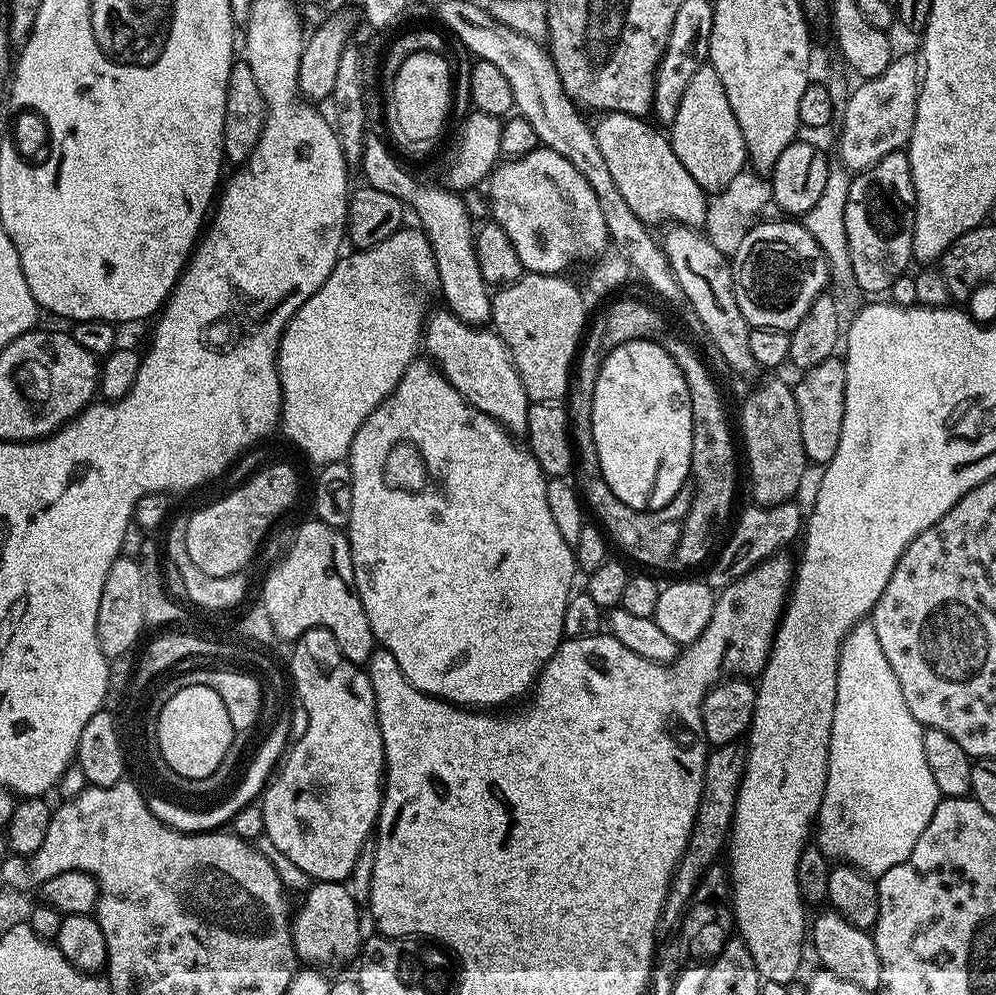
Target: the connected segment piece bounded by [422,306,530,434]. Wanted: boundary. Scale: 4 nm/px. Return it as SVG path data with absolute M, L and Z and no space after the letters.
M440 306L434 312L425 319L422 333L422 348L428 351L427 359L440 369L467 404L494 418L507 432L527 433L530 401L502 338L487 327L462 322L447 307Z

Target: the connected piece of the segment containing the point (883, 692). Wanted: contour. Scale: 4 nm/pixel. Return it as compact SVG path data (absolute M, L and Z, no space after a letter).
M871 619L859 620L846 634L840 647L838 658L838 682L836 683L836 701L834 702L834 722L830 730L830 746L828 747L828 777L826 790L822 794L820 814L814 821L814 840L824 855L832 862L843 862L859 868L867 876L878 878L886 870L898 866L898 862L906 862L910 858L910 850L914 850L914 842L922 838L922 830L930 826L930 818L934 818L934 810L940 805L941 795L938 782L934 782L934 774L930 774L930 765L926 763L926 750L922 750L922 738L925 727L919 724L910 714L906 706L906 698L902 698L902 686L898 686L898 678L894 670L890 670L890 662L886 662L886 653L882 651L882 642L878 642L878 634L874 630Z

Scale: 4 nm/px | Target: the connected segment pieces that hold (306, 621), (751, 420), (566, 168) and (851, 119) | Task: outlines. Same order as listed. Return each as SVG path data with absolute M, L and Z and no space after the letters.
M309 518L296 532L284 561L264 580L264 597L262 603L266 614L270 616L275 635L281 640L295 642L311 628L323 628L329 636L335 638L342 654L352 664L367 665L368 659L376 651L378 645L376 635L370 630L370 622L366 618L366 610L362 610L362 602L356 593L356 585L352 583L352 555L347 535L339 528L326 526L320 520Z
M784 380L762 381L740 408L740 432L744 435L744 452L748 455L748 476L752 479L752 496L756 499L753 501L766 508L789 503L804 480L804 471L810 468L802 446L802 426L793 385Z
M543 146L527 152L525 156L497 163L486 188L490 197L490 216L495 224L506 230L506 238L510 238L513 243L525 273L537 272L543 276L564 274L571 264L576 264L579 260L592 262L605 255L610 239L598 199L588 184L572 184L572 180L574 181L574 173L570 162L566 162L562 154L554 154L554 150Z
M897 55L878 74L869 80L861 79L853 87L846 105L846 116L838 126L840 132L839 163L849 173L864 172L874 162L886 158L886 154L899 152L912 137L912 127L918 106L922 64L915 55Z

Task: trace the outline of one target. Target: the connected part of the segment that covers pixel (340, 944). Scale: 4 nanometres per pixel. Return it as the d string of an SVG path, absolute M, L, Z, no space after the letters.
M322 880L313 883L307 891L303 893L304 901L300 904L300 909L295 909L292 921L292 941L296 951L297 961L308 966L319 966L327 970L331 964L344 964L347 960L355 961L360 955L362 935L360 936L360 912L361 909L346 894L343 883L334 880Z

